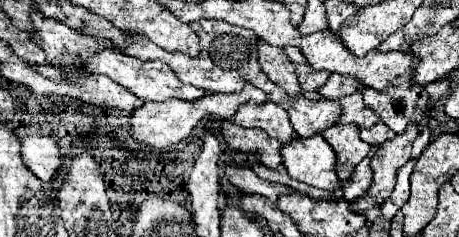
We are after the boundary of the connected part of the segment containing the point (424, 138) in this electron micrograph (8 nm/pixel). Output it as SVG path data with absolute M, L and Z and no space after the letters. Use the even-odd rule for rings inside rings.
M424 129L418 137L416 137L416 141L414 141L414 147L412 147L412 159L418 159L420 157L420 153L422 153L422 149L430 143L430 129Z

